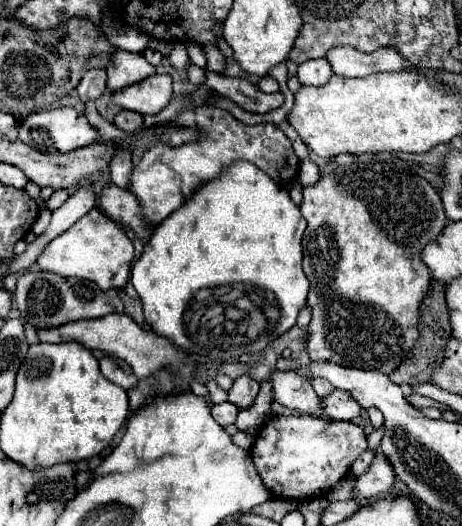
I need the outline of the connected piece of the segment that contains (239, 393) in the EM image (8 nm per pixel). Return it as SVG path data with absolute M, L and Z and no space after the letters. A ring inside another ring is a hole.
M242 375L234 381L232 389L228 391L228 401L234 403L236 407L248 407L254 403L258 391L260 391L260 383L248 375Z

